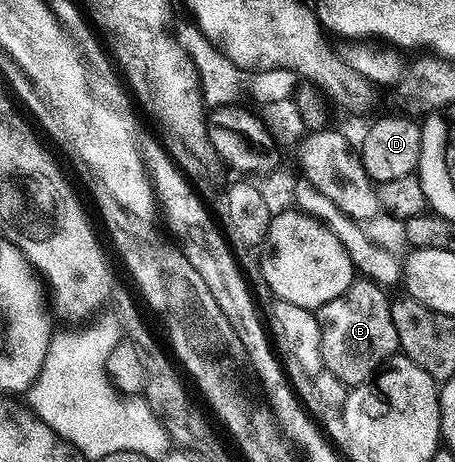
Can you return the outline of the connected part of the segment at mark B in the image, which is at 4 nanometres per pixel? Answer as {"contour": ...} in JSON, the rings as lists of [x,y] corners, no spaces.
{"contour":[[[354,280],[352,284],[347,288],[347,292],[343,292],[343,296],[335,296],[335,300],[331,300],[327,304],[323,304],[319,309],[315,312],[317,316],[317,322],[321,325],[321,364],[322,367],[326,370],[330,370],[333,375],[340,380],[346,388],[352,388],[354,386],[358,386],[359,384],[363,384],[364,382],[369,381],[370,378],[373,377],[374,374],[377,373],[378,370],[384,367],[385,362],[394,357],[398,353],[399,347],[397,344],[397,333],[395,332],[395,324],[391,320],[391,308],[389,307],[389,303],[391,301],[390,295],[385,295],[386,291],[382,289],[378,283],[372,280]]]}

